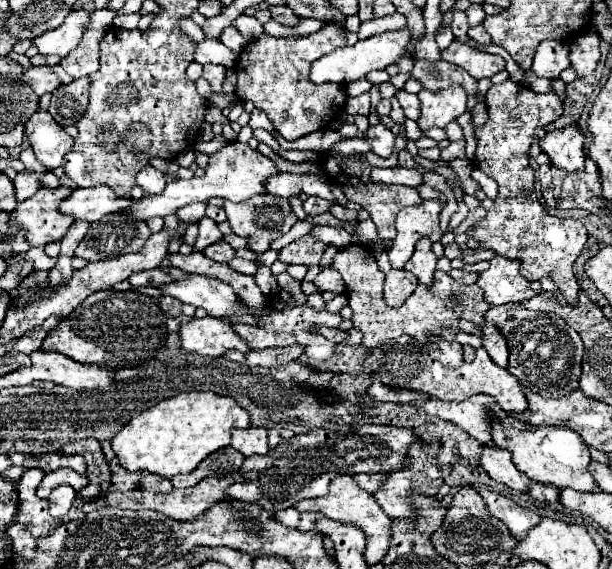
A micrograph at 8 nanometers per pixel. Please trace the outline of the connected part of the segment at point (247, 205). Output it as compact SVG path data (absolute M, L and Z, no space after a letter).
M263 194L263 196L253 196L249 200L245 200L243 204L233 204L233 202L225 202L225 214L227 214L227 222L233 230L233 234L243 236L249 240L249 248L261 256L269 244L277 238L281 238L283 234L289 232L289 228L297 222L297 216L291 210L291 204L287 198L279 198L279 196L271 196L271 194Z

